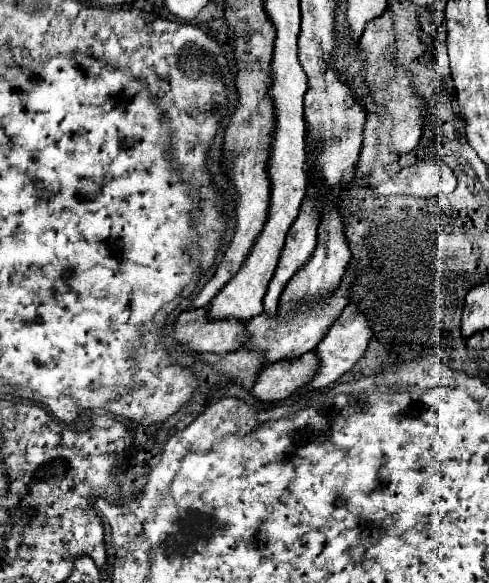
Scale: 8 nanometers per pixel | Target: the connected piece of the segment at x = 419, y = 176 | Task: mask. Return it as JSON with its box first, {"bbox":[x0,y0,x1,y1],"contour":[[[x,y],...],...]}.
{"bbox":[376,159,456,197],"contour":[[[444,159],[420,163],[414,173],[404,169],[398,177],[384,181],[376,187],[376,195],[412,195],[412,197],[442,197],[456,189],[456,173]]]}

